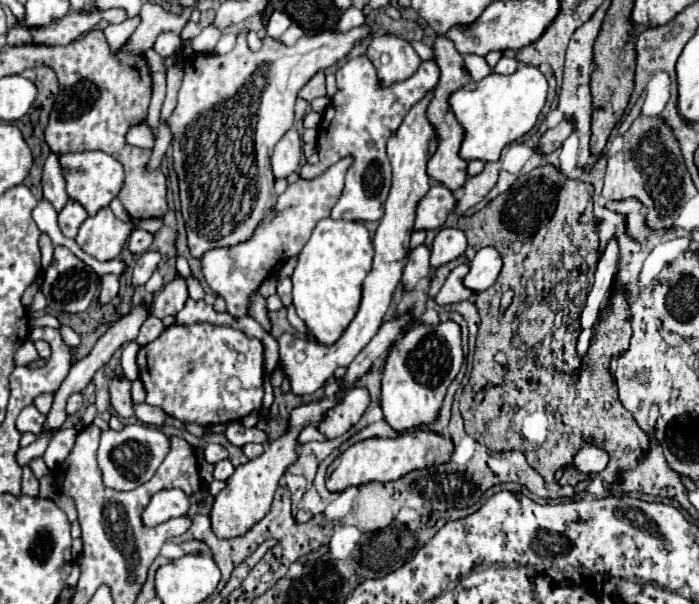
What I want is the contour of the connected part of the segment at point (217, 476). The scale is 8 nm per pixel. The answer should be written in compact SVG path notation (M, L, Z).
M230 460L218 462L218 464L214 466L214 472L212 472L214 480L228 480L232 474L234 474L234 466L232 466Z

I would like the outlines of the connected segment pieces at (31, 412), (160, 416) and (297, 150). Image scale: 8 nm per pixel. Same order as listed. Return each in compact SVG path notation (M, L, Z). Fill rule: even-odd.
M26 406L20 416L16 418L16 428L24 434L24 432L32 432L32 434L40 434L42 432L42 426L44 426L44 420L46 416L40 414L34 406Z
M146 402L144 404L136 404L134 406L134 412L136 412L136 418L140 422L148 424L148 426L160 428L166 422L166 412L162 408L158 408L158 406L148 406Z
M292 128L286 136L276 144L272 154L272 174L274 178L288 178L292 172L298 170L302 158L302 140L298 132Z

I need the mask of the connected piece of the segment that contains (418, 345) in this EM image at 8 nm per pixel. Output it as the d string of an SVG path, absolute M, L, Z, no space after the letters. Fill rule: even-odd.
M446 320L438 326L416 324L410 332L406 332L406 336L398 338L388 352L380 396L384 420L396 432L434 424L438 420L444 394L450 382L456 378L462 360L464 354L460 344L460 326L456 322Z

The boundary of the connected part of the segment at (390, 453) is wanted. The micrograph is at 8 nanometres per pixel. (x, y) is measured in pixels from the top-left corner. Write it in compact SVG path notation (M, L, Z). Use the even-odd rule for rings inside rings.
M414 430L408 434L400 434L398 438L374 438L374 440L362 440L354 446L350 446L346 452L342 452L326 472L326 488L330 492L344 492L350 486L360 486L372 480L378 482L390 482L398 480L404 474L420 468L430 468L438 464L446 464L454 452L454 446L444 436L438 436L434 432Z

